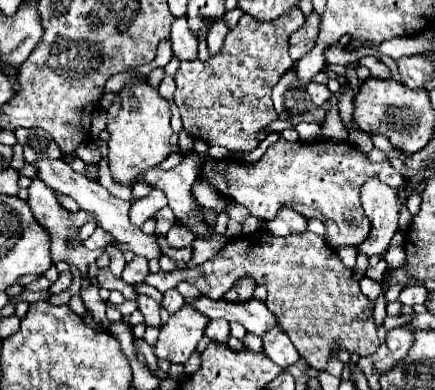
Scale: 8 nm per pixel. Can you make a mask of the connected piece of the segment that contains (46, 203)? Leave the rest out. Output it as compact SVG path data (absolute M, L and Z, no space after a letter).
M32 179L32 185L28 189L28 205L36 217L36 221L50 233L50 255L52 255L52 263L58 263L58 261L66 261L70 265L76 265L78 271L82 273L82 287L90 285L90 275L88 275L88 267L92 263L96 262L96 259L100 257L104 250L90 251L82 245L82 239L78 237L78 231L80 231L80 223L76 225L76 215L74 213L68 213L56 199L54 191L50 187L46 187L40 179Z

